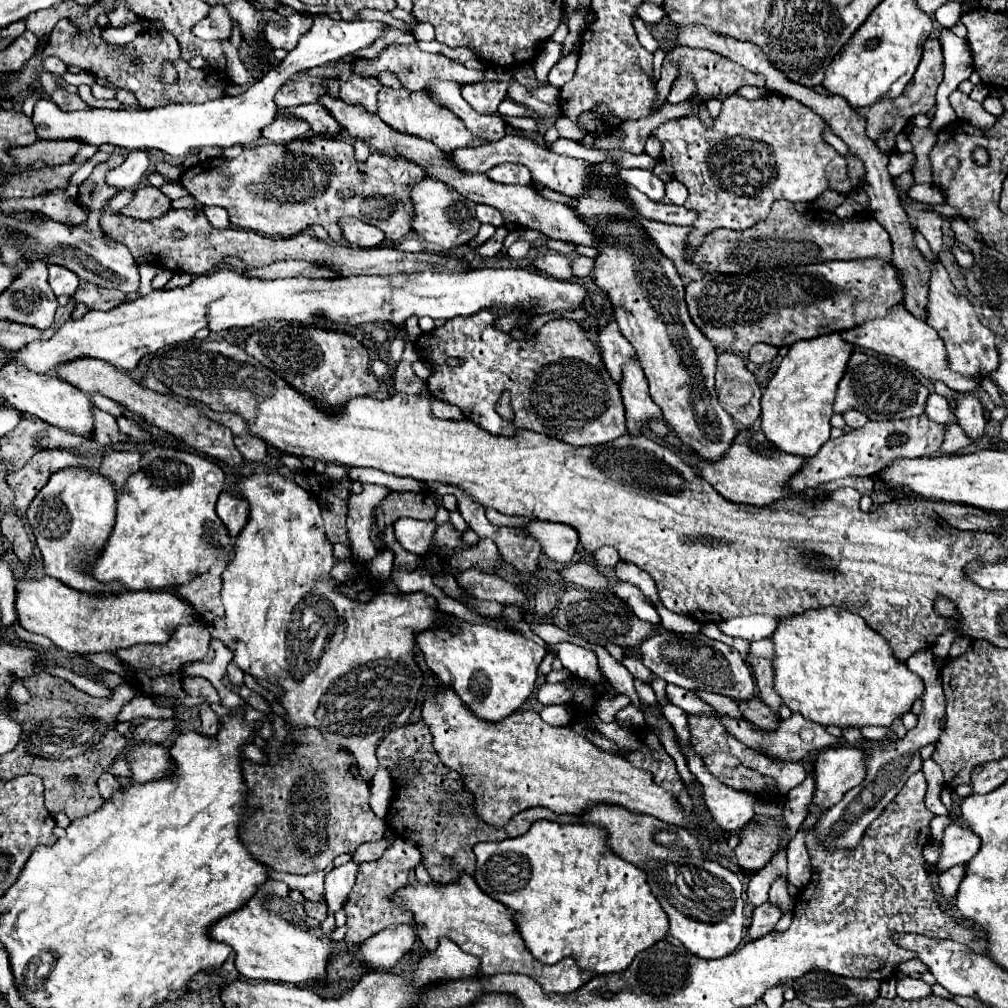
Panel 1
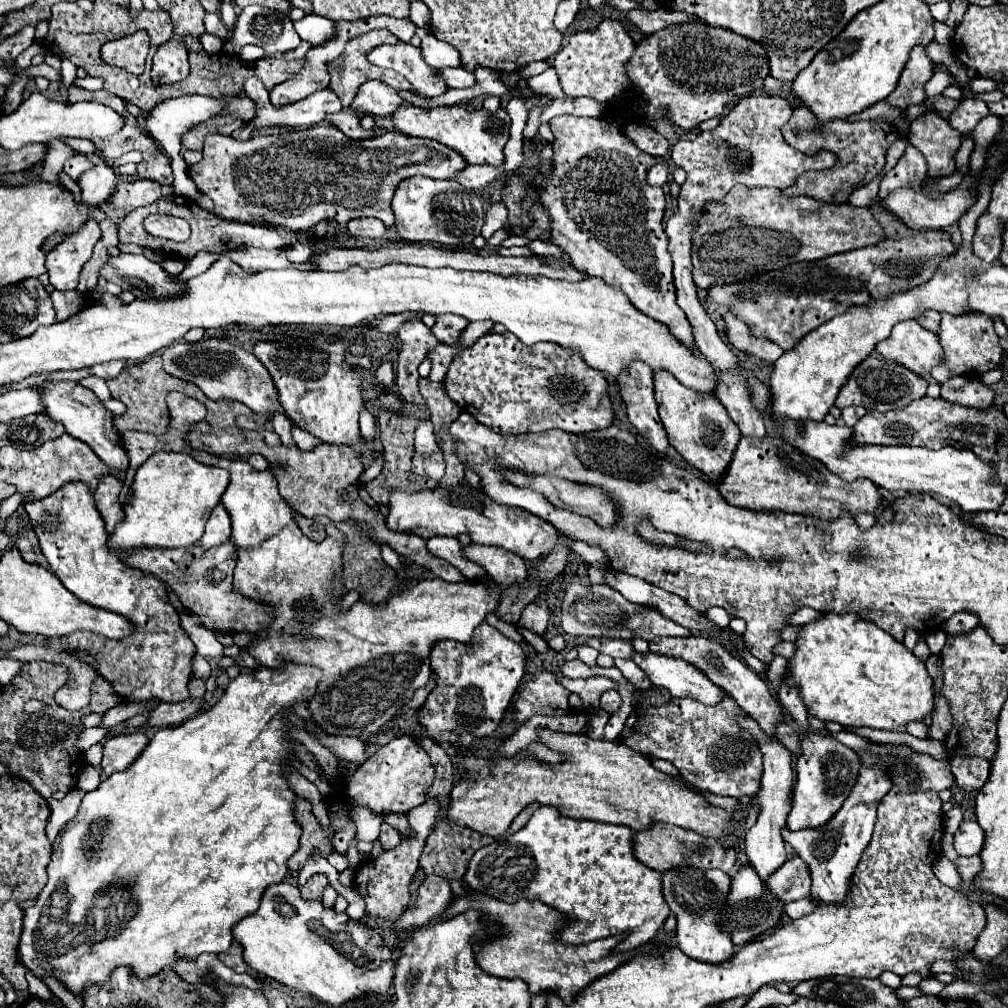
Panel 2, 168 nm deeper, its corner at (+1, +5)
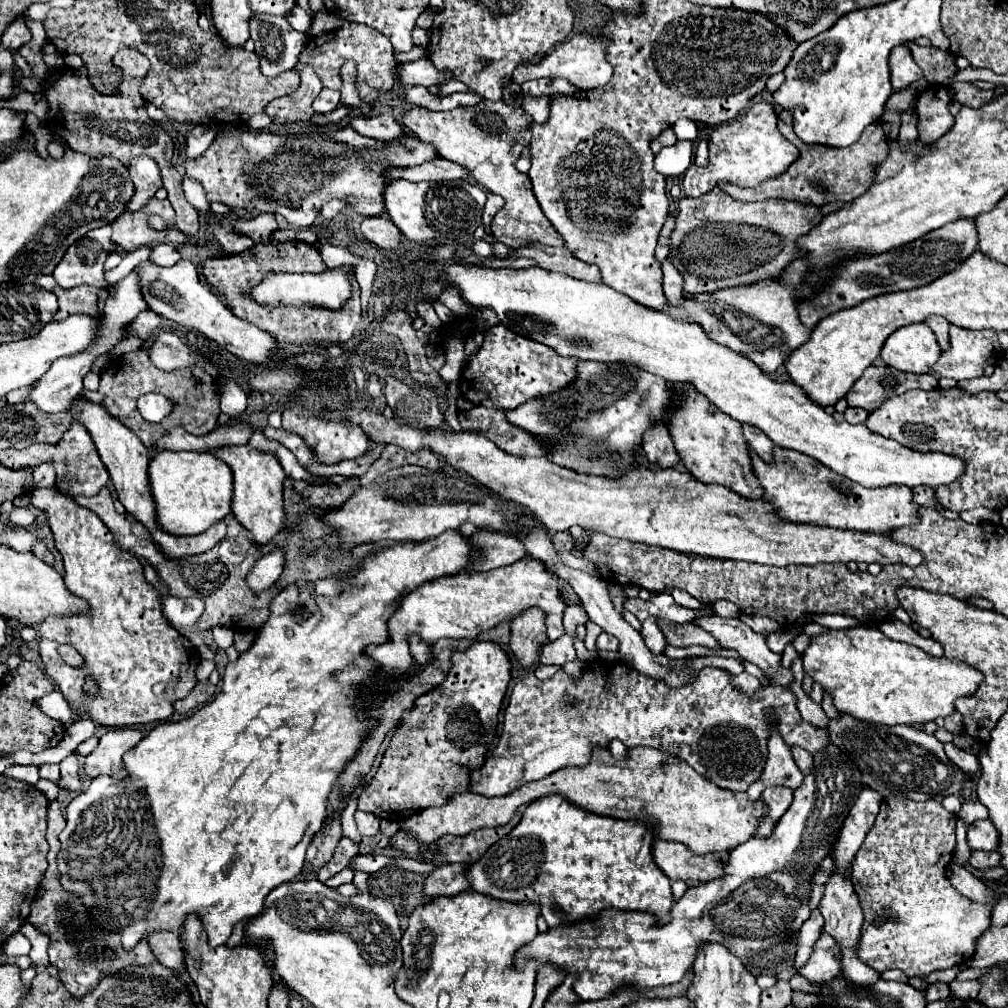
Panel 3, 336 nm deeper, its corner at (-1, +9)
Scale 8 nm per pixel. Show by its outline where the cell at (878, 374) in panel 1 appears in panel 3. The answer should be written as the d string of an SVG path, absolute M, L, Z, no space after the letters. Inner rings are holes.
M870 365L864 375L856 381L852 391L846 395L850 407L862 407L866 411L874 411L886 399L900 395L904 391L921 389L930 391L938 387L938 379L930 373L914 375L902 373L892 367L874 367Z

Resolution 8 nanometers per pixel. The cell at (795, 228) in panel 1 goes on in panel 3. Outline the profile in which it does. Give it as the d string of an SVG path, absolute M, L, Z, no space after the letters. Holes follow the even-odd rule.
M714 187L698 199L680 199L668 259L680 271L684 291L690 295L756 283L758 279L780 275L786 265L798 257L794 241L804 235L804 231L816 227L820 219L818 207L802 207L800 203L784 199L742 203Z

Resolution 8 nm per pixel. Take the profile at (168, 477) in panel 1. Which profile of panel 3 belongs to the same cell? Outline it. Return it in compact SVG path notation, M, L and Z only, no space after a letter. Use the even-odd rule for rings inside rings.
M160 451L150 461L150 489L156 501L158 523L164 531L172 535L198 535L210 529L214 523L222 521L230 513L232 505L232 471L220 461L214 453L196 453L196 451Z

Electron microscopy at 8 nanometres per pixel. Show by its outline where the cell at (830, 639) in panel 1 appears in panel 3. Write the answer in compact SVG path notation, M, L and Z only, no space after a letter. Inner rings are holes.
M852 627L846 631L826 631L812 639L810 647L802 655L804 671L814 681L818 681L824 689L830 689L834 695L834 707L840 713L848 713L856 719L882 723L882 725L924 725L938 717L948 717L956 711L954 701L958 697L970 697L976 693L982 683L982 673L964 661L946 659L946 657L930 657L922 649L898 643L888 639L876 627Z

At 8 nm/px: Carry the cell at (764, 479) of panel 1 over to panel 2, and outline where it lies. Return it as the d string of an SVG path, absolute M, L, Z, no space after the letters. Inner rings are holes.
M768 423L766 437L742 437L732 463L716 483L722 497L736 505L756 511L792 511L800 515L812 515L818 519L836 519L842 511L850 515L874 513L880 505L880 493L870 479L844 481L828 471L824 463L802 453L798 447L778 435L776 425Z

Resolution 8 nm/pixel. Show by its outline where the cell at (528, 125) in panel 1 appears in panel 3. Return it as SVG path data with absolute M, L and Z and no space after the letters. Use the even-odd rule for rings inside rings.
M450 81L442 87L434 85L429 88L429 91L433 94L438 93L440 96L450 95L455 92L465 92L465 93L474 93L471 89L468 89L466 85L459 81Z

